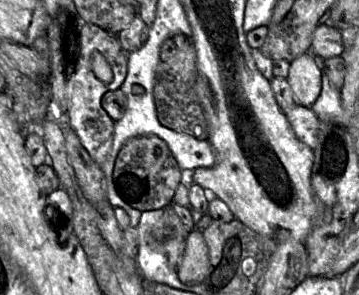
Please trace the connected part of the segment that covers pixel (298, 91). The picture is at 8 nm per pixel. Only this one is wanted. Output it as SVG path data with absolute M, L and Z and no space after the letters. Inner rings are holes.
M305 53L292 62L287 80L298 104L311 107L322 89L322 65L311 53Z

